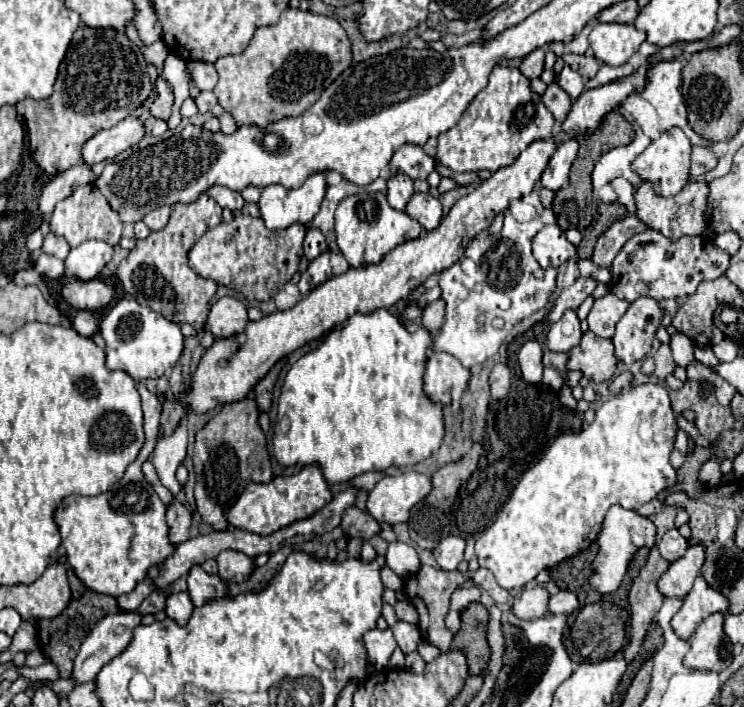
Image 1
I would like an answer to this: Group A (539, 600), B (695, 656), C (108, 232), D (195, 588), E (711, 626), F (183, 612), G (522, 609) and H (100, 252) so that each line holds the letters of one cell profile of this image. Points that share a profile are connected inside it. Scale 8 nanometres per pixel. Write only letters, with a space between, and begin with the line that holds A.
A G
B E
C
D
F
H

